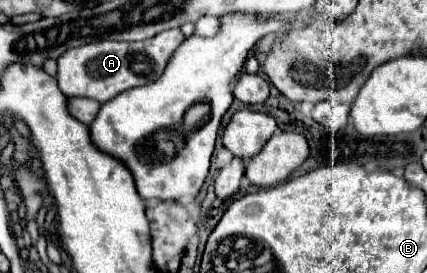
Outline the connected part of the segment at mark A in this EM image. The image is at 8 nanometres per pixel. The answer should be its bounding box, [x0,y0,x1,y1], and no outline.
[58,28,186,102]

